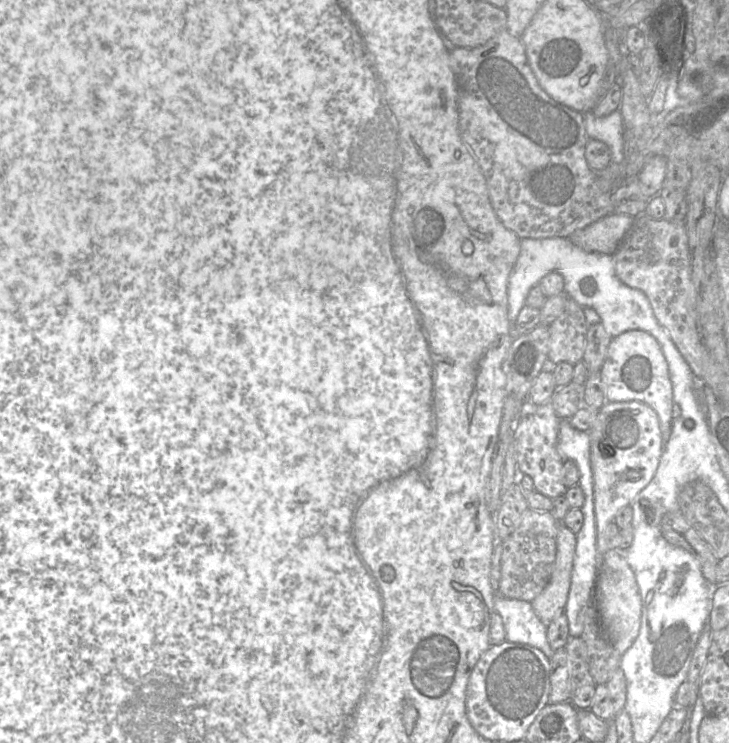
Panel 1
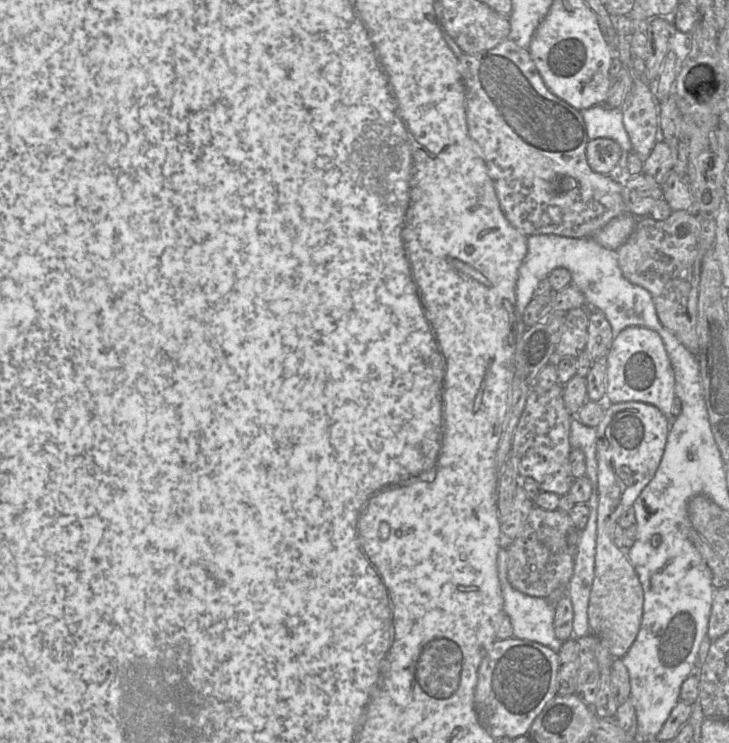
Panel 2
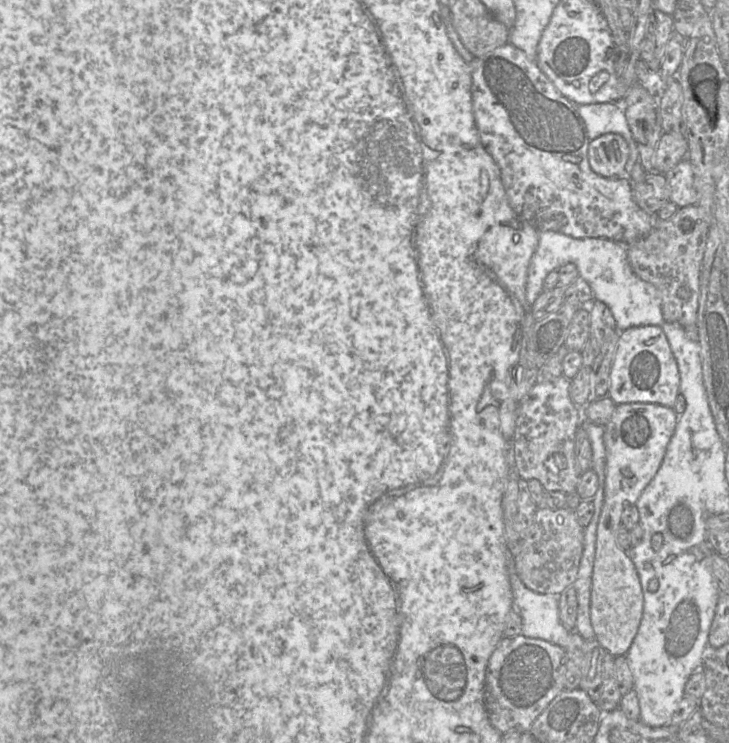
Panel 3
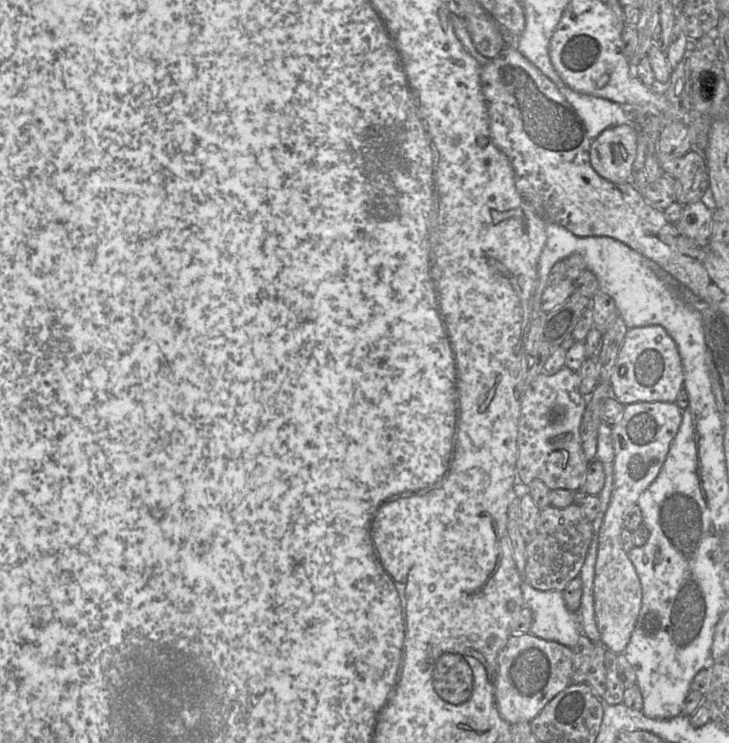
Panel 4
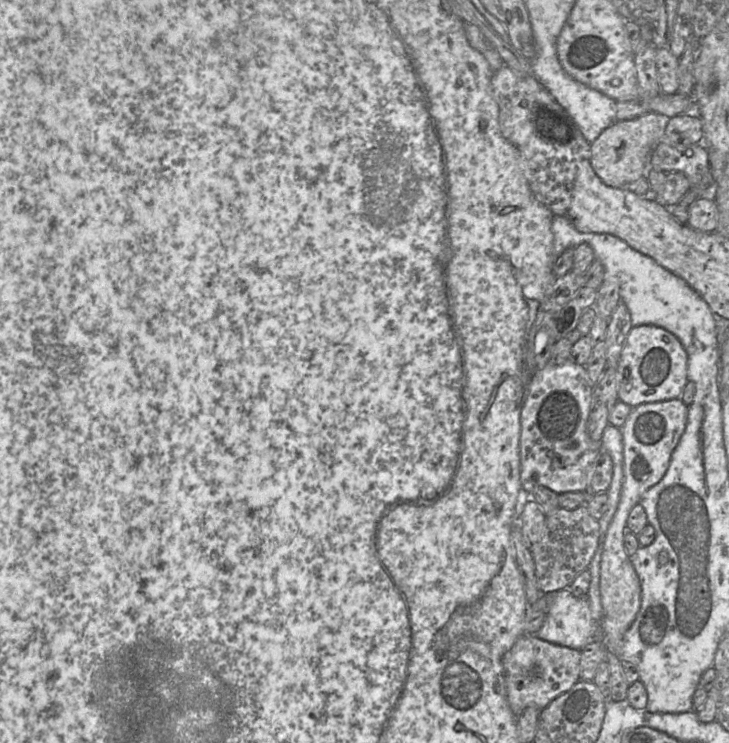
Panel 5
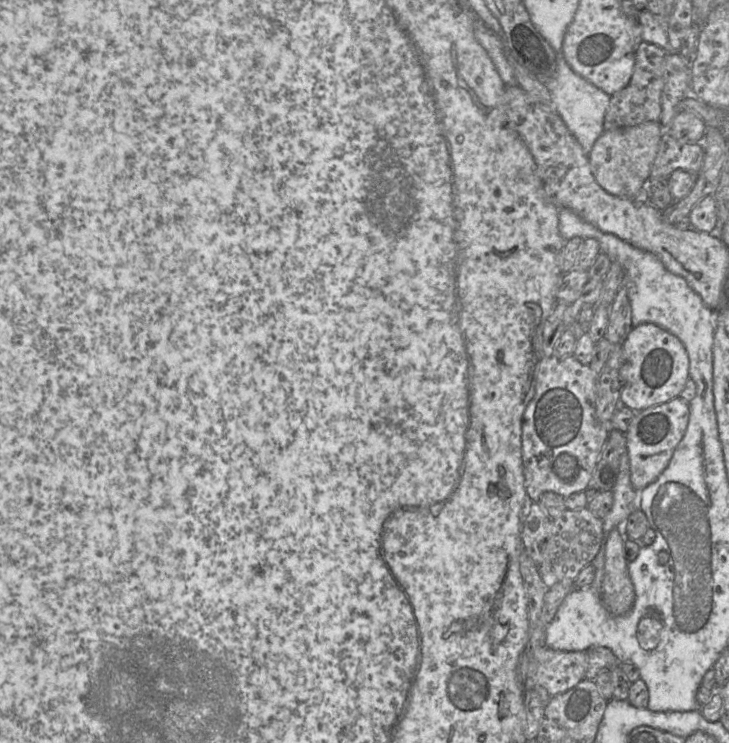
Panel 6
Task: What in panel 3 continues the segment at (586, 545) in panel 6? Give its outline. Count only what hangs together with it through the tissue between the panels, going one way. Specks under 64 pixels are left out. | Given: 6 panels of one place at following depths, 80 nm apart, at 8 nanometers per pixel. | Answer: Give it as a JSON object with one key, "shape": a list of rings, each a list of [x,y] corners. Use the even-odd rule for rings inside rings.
{"shape":[[[538,507],[527,535],[509,550],[517,574],[530,590],[541,594],[560,595],[576,580],[584,547],[585,527],[577,521],[575,510],[567,507],[551,510]]]}

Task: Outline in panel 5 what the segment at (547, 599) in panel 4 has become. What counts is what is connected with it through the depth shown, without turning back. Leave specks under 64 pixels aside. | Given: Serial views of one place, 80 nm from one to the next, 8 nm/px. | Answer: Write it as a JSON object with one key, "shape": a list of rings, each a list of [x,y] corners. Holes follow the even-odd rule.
{"shape":[[[597,547],[587,568],[591,575],[591,581],[586,596],[576,597],[569,589],[544,593],[551,594],[551,602],[547,617],[540,630],[535,634],[538,638],[576,650],[581,650],[594,640],[602,641],[601,619],[603,616],[603,608],[600,597],[600,562],[602,552],[603,548],[599,549],[599,547]]]}

